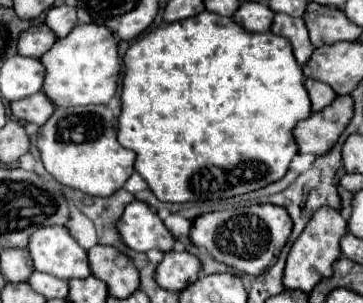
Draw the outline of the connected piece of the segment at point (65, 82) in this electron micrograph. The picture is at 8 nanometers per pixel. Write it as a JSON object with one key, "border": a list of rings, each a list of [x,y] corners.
{"border":[[[92,23],[76,25],[66,37],[58,39],[54,47],[40,57],[46,69],[46,81],[42,93],[56,107],[108,103],[116,93],[118,73],[120,73],[116,47],[118,43],[108,27]]]}

